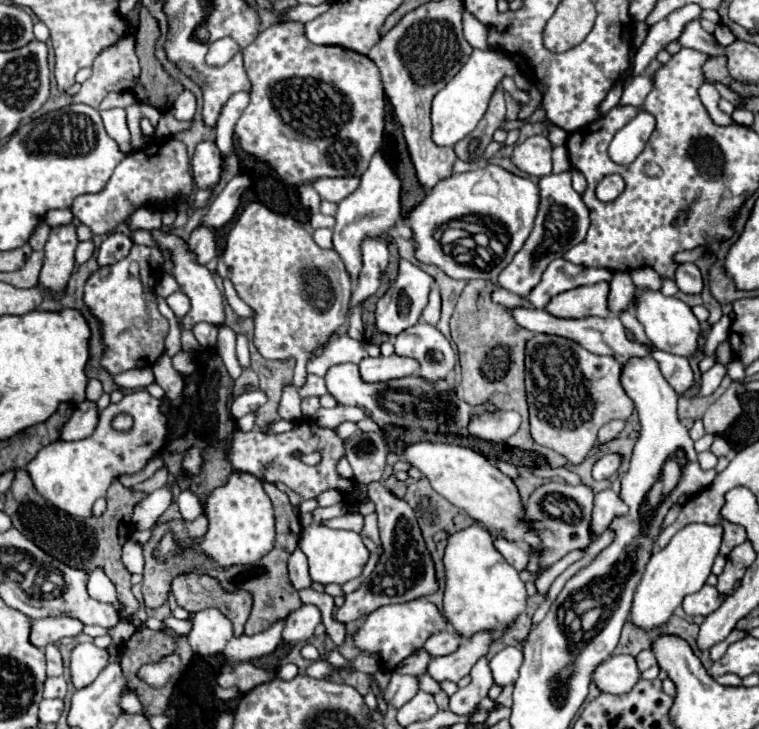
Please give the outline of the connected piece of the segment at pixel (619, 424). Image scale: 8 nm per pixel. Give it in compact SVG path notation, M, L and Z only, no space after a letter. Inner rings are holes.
M614 420L614 422L608 422L600 428L598 432L598 444L600 446L606 446L610 442L614 442L614 438L618 438L618 434L624 430L624 422L622 420Z

